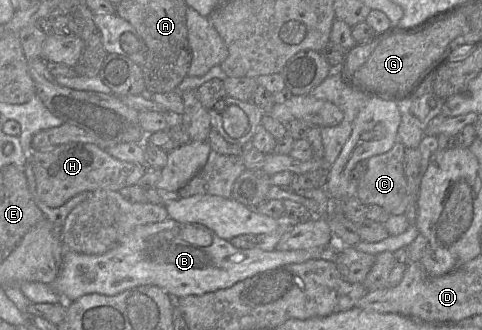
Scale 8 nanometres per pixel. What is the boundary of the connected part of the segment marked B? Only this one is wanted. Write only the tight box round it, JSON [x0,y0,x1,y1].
[49,218,337,302]

